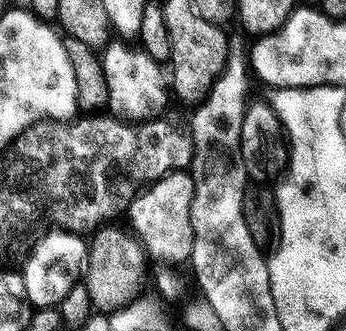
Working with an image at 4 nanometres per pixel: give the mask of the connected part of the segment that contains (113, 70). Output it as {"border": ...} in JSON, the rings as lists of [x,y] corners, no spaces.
{"border":[[[115,38],[115,41],[101,52],[101,71],[107,80],[107,108],[110,115],[122,121],[144,122],[151,118],[148,112],[157,116],[164,111],[169,96],[169,84],[163,81],[163,72],[159,64],[147,52],[139,48],[130,48],[130,43]]]}

